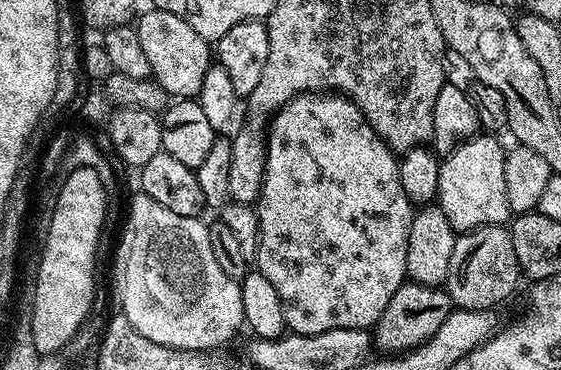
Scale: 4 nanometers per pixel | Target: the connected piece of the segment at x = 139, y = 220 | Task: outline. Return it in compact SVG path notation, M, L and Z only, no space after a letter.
M140 193L134 194L135 197L129 203L129 216L125 219L125 228L121 231L121 240L117 243L117 295L121 298L120 314L131 321L133 328L147 341L155 341L159 345L167 345L171 349L195 349L196 351L211 351L220 348L237 330L242 330L245 318L243 317L243 297L241 296L241 285L238 280L233 279L227 273L223 273L223 265L215 261L215 253L211 253L211 237L209 229L200 218L179 217L179 213L171 213L159 201Z

